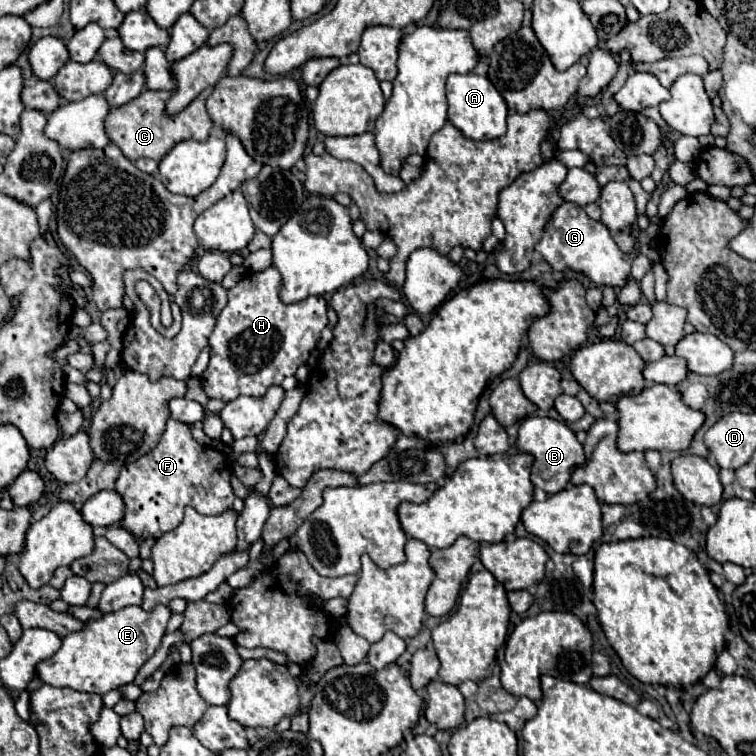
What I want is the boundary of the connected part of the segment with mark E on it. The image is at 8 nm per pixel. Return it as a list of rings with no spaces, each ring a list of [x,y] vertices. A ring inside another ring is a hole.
[[[126,606],[102,618],[88,620],[84,622],[84,630],[62,638],[62,646],[52,658],[36,664],[36,674],[50,686],[106,694],[136,678],[144,662],[158,650],[170,616],[172,612],[166,606],[156,606],[152,612],[144,612],[140,606]]]

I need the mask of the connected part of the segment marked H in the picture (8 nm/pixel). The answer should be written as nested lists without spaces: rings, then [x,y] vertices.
[[[270,266],[264,272],[246,276],[234,288],[228,290],[228,304],[220,312],[214,332],[210,336],[210,346],[212,346],[210,364],[204,370],[204,374],[200,376],[200,382],[204,386],[204,392],[208,394],[208,398],[218,398],[218,400],[230,402],[242,394],[264,396],[270,386],[282,384],[282,380],[286,376],[296,374],[296,370],[302,364],[306,364],[306,360],[310,358],[312,350],[316,348],[316,344],[320,340],[320,332],[328,324],[328,318],[326,318],[328,304],[322,296],[310,296],[296,304],[282,304],[278,298],[280,282],[282,282],[280,272],[274,266]]]

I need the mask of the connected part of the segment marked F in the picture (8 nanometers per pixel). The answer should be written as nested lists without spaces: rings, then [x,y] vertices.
[[[170,418],[158,446],[138,462],[120,470],[114,490],[122,496],[126,506],[122,528],[142,544],[148,538],[158,540],[162,534],[174,530],[182,522],[186,506],[192,506],[206,516],[222,514],[232,508],[236,498],[230,476],[232,462],[222,450],[200,446],[192,438],[188,424]]]

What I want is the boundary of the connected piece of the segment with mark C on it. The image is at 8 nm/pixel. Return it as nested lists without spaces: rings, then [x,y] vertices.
[[[212,86],[206,88],[204,92],[200,92],[196,96],[194,102],[190,102],[182,112],[178,112],[176,116],[166,116],[164,114],[164,106],[168,102],[168,98],[172,96],[172,92],[160,92],[160,90],[144,90],[138,98],[134,98],[132,102],[110,110],[104,126],[106,126],[106,134],[110,138],[112,144],[116,144],[122,154],[128,160],[138,160],[138,158],[152,158],[156,162],[160,162],[160,158],[164,158],[164,154],[168,154],[168,150],[172,150],[172,146],[176,146],[176,142],[182,140],[198,140],[204,142],[210,136],[212,130],[212,120],[206,114],[206,98],[212,94]]]

